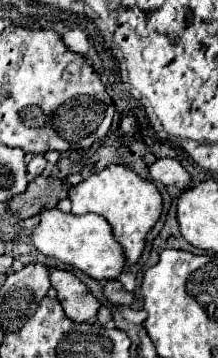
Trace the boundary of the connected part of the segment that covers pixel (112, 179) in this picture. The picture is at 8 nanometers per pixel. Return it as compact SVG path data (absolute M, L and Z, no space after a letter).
M110 165L98 175L92 175L86 181L70 187L68 197L72 201L72 214L80 216L96 213L106 217L106 221L114 229L114 237L124 247L128 267L140 259L145 248L146 233L156 225L162 213L162 195L156 185L142 179L124 165Z

